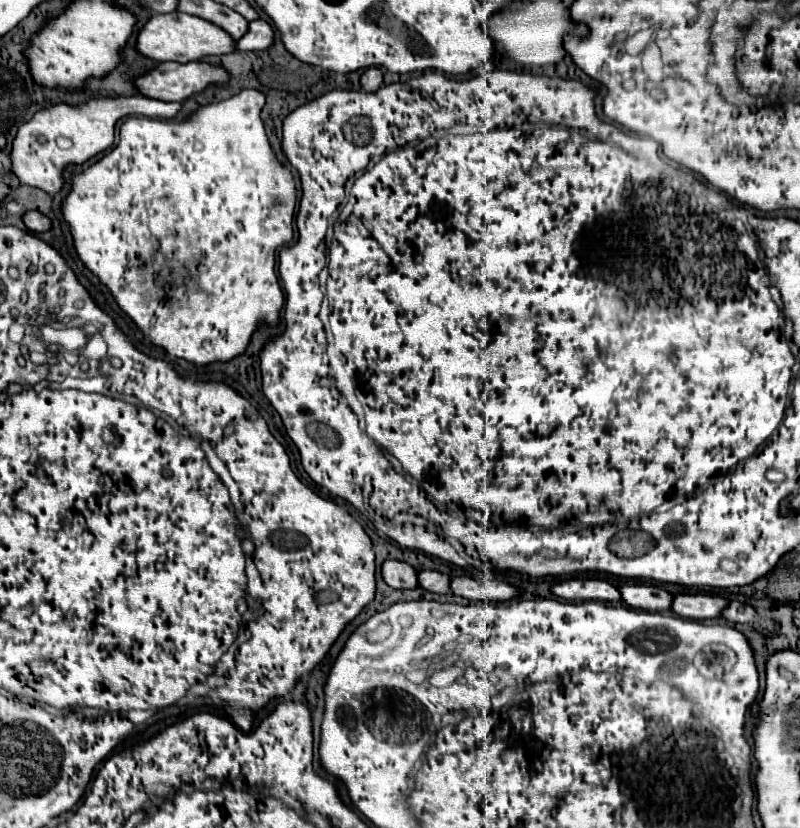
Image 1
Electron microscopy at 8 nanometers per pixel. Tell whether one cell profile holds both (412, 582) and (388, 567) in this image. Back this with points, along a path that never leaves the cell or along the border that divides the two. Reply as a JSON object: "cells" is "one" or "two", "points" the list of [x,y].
{"cells":"one","points":[[395,570]]}

